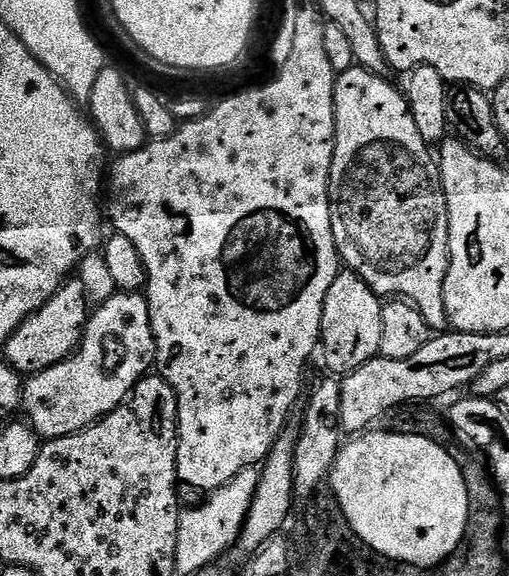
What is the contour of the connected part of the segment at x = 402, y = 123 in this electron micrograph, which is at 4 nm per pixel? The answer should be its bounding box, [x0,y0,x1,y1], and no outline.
[330,65,450,333]

